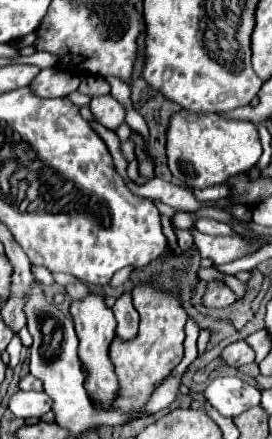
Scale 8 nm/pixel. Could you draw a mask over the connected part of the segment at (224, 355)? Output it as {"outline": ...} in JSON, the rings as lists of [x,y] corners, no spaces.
{"outline":[[[237,340],[229,346],[223,348],[221,352],[221,360],[227,364],[227,366],[245,366],[245,364],[251,364],[255,360],[255,352],[253,348],[245,342],[245,340]]]}

